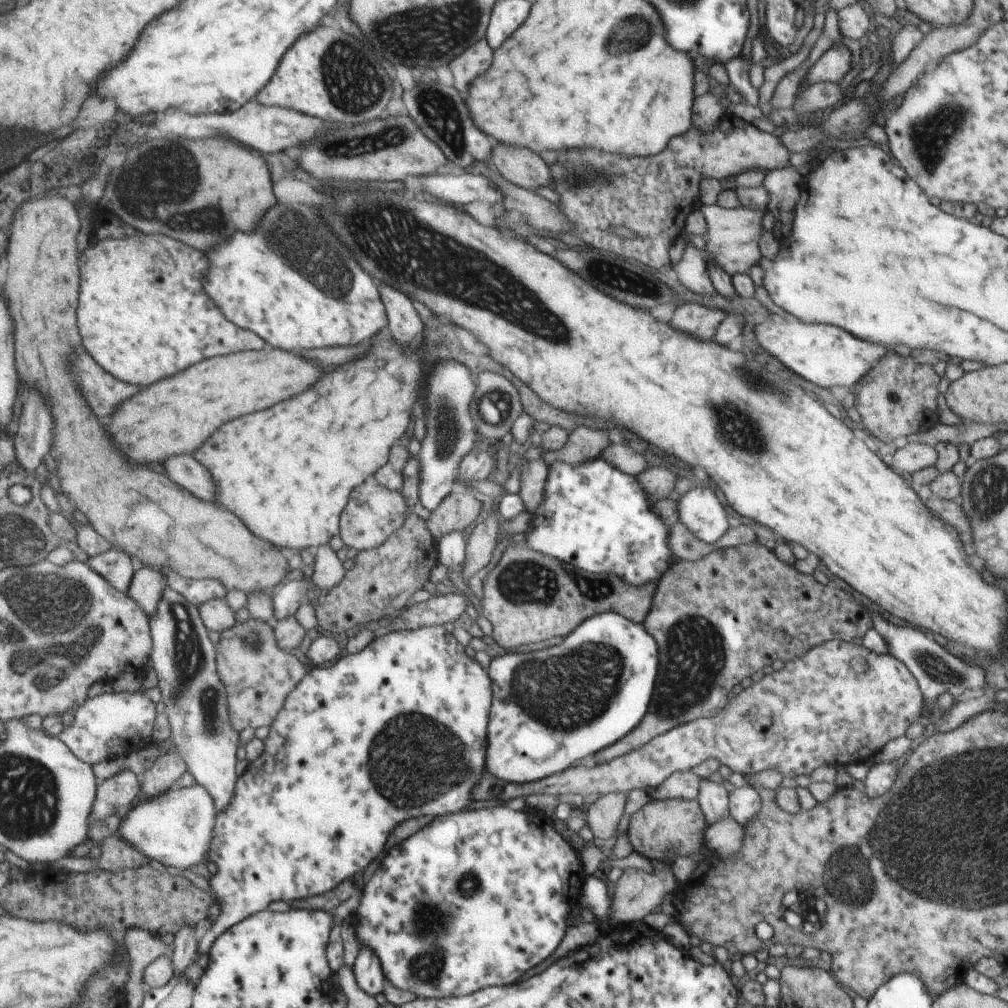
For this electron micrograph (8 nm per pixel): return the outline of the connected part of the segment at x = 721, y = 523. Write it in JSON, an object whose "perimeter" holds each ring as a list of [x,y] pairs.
{"perimeter":[[[703,483],[701,487],[692,486],[677,500],[676,506],[677,522],[687,528],[691,534],[701,542],[710,544],[712,547],[717,540],[723,536],[723,532],[727,530],[727,516],[725,510],[721,506],[721,502],[717,500],[717,496],[713,496],[713,492],[709,490],[709,483]]]}

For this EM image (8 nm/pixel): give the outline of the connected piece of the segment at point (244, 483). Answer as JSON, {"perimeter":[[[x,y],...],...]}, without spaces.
{"perimeter":[[[385,331],[373,336],[369,341],[371,342],[369,350],[361,358],[357,358],[345,366],[339,366],[333,372],[325,372],[325,376],[321,376],[321,380],[317,380],[317,384],[313,384],[313,388],[309,388],[309,392],[303,392],[301,396],[293,396],[293,400],[285,400],[285,404],[277,404],[277,408],[269,408],[265,412],[243,416],[241,420],[237,420],[237,424],[225,424],[225,428],[221,428],[221,432],[217,432],[213,436],[213,442],[209,438],[209,442],[203,444],[205,450],[199,450],[195,454],[197,460],[201,464],[205,464],[205,468],[213,474],[215,484],[219,488],[219,492],[215,490],[215,496],[219,494],[219,498],[227,506],[227,510],[235,512],[239,520],[249,528],[249,532],[253,533],[253,536],[265,539],[288,553],[299,552],[303,548],[311,550],[315,546],[323,546],[331,542],[331,538],[339,535],[341,514],[348,504],[348,496],[351,494],[352,488],[359,486],[365,479],[372,478],[374,472],[387,462],[389,448],[403,436],[403,432],[411,420],[413,404],[415,404],[415,400],[421,398],[419,392],[421,392],[421,384],[423,384],[421,380],[425,374],[423,372],[425,364],[423,364],[423,356],[419,352],[420,343],[411,347],[411,352],[403,352],[404,348],[401,348],[401,345],[397,344]]]}

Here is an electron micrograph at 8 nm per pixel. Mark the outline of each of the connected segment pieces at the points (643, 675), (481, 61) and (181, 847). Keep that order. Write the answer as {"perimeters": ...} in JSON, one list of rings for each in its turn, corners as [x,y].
{"perimeters":[[[[599,613],[580,623],[568,635],[568,638],[563,639],[559,645],[551,646],[547,650],[525,653],[506,651],[496,656],[490,660],[488,676],[493,696],[491,696],[491,710],[489,710],[489,720],[487,720],[487,748],[485,748],[483,766],[489,770],[491,776],[495,776],[495,778],[499,778],[503,782],[521,784],[521,782],[536,781],[537,778],[545,778],[546,776],[563,772],[578,763],[585,763],[588,758],[596,754],[599,748],[605,748],[613,744],[615,740],[627,735],[631,728],[635,728],[640,723],[651,705],[656,679],[659,677],[659,645],[647,629],[643,628],[643,623],[634,623],[627,617],[621,616],[620,613]]],[[[484,38],[478,40],[473,46],[466,48],[459,56],[456,56],[448,64],[453,78],[453,87],[461,95],[469,90],[469,84],[479,74],[485,74],[485,70],[492,64],[492,55],[495,52]]],[[[197,783],[193,787],[176,787],[130,808],[117,834],[148,858],[156,859],[173,871],[191,870],[209,863],[218,811],[216,801],[205,786]]]]}

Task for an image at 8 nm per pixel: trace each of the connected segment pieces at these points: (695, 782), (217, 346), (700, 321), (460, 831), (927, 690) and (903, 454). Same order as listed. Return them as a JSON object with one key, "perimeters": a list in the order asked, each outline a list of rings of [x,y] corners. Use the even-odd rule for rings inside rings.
{"perimeters":[[[[689,770],[673,772],[663,783],[657,784],[655,788],[649,788],[647,793],[653,801],[667,799],[697,800],[699,788],[701,788],[699,776]]],[[[151,234],[139,238],[129,236],[127,240],[97,240],[97,246],[91,242],[81,256],[81,272],[89,274],[83,282],[81,306],[77,314],[83,344],[105,370],[113,372],[113,376],[137,386],[149,386],[157,380],[181,372],[183,368],[187,370],[189,366],[195,366],[203,358],[265,348],[263,338],[259,338],[255,332],[231,324],[201,288],[201,276],[207,270],[207,258],[201,250],[195,250],[167,236]],[[171,258],[183,258],[183,266],[177,266]]],[[[685,302],[673,308],[673,316],[668,324],[675,330],[695,336],[697,340],[710,340],[725,317],[726,315],[721,310],[707,308],[695,302]]],[[[505,807],[481,808],[481,810],[465,810],[455,812],[453,816],[437,816],[431,820],[425,828],[403,840],[399,846],[391,848],[387,856],[381,860],[379,868],[373,872],[370,880],[365,882],[360,889],[358,906],[352,916],[354,935],[358,944],[365,944],[372,948],[380,960],[384,971],[384,978],[394,988],[407,990],[415,994],[417,998],[425,1000],[437,1000],[449,996],[463,996],[471,994],[485,986],[497,986],[497,984],[509,984],[515,982],[523,972],[537,966],[541,960],[545,960],[559,944],[567,930],[567,914],[573,904],[578,904],[581,884],[583,884],[583,870],[581,862],[575,856],[575,852],[563,842],[563,838],[557,836],[553,830],[555,826],[553,818],[548,819],[537,810],[527,807],[520,810],[509,810]]],[[[863,604],[860,605],[871,616],[873,630],[877,630],[881,634],[881,638],[885,640],[887,654],[900,660],[917,682],[919,692],[921,692],[920,718],[927,718],[931,714],[931,700],[937,698],[943,692],[948,692],[950,696],[957,696],[965,690],[989,688],[990,676],[981,666],[971,665],[958,656],[949,653],[939,644],[935,644],[930,636],[925,636],[923,632],[909,628],[909,626],[899,628],[899,626],[887,622],[887,620],[881,620],[879,613],[870,608],[867,610],[867,607]]],[[[919,442],[901,443],[892,454],[890,468],[903,476],[911,475],[913,472],[932,467],[936,458],[935,449],[929,445]]]]}

